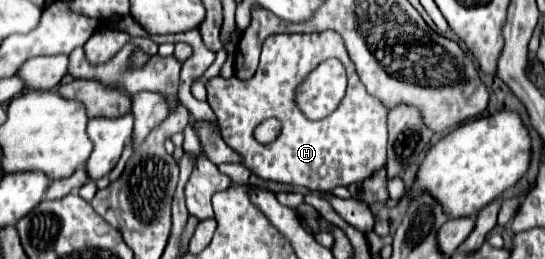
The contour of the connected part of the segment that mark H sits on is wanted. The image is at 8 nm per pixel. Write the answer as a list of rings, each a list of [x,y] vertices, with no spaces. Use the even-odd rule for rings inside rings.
[[[324,31],[316,37],[320,41],[304,39],[306,45],[312,45],[310,53],[314,61],[322,63],[336,57],[348,73],[346,99],[342,99],[338,109],[324,119],[310,121],[304,113],[294,113],[292,89],[286,89],[286,35],[270,35],[264,41],[260,65],[266,65],[266,69],[262,69],[260,75],[256,71],[248,81],[238,81],[236,77],[214,77],[206,83],[206,89],[208,103],[220,123],[222,139],[242,157],[244,167],[264,181],[300,185],[310,191],[330,191],[338,185],[348,187],[350,183],[368,179],[376,169],[384,167],[386,111],[382,111],[382,105],[376,99],[366,95],[366,89],[354,71],[354,63],[346,53],[344,39],[336,31]],[[272,117],[282,125],[280,135],[272,143],[262,145],[254,139],[254,129]]]

